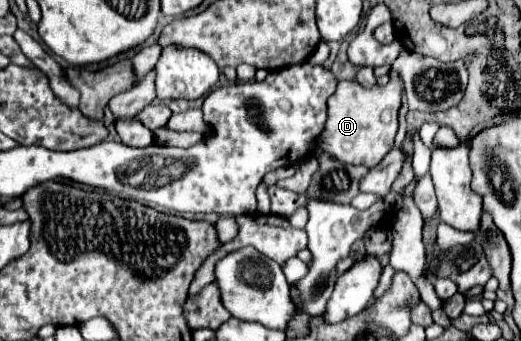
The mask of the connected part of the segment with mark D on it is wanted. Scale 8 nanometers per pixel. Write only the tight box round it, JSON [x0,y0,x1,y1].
[317,72,403,168]

